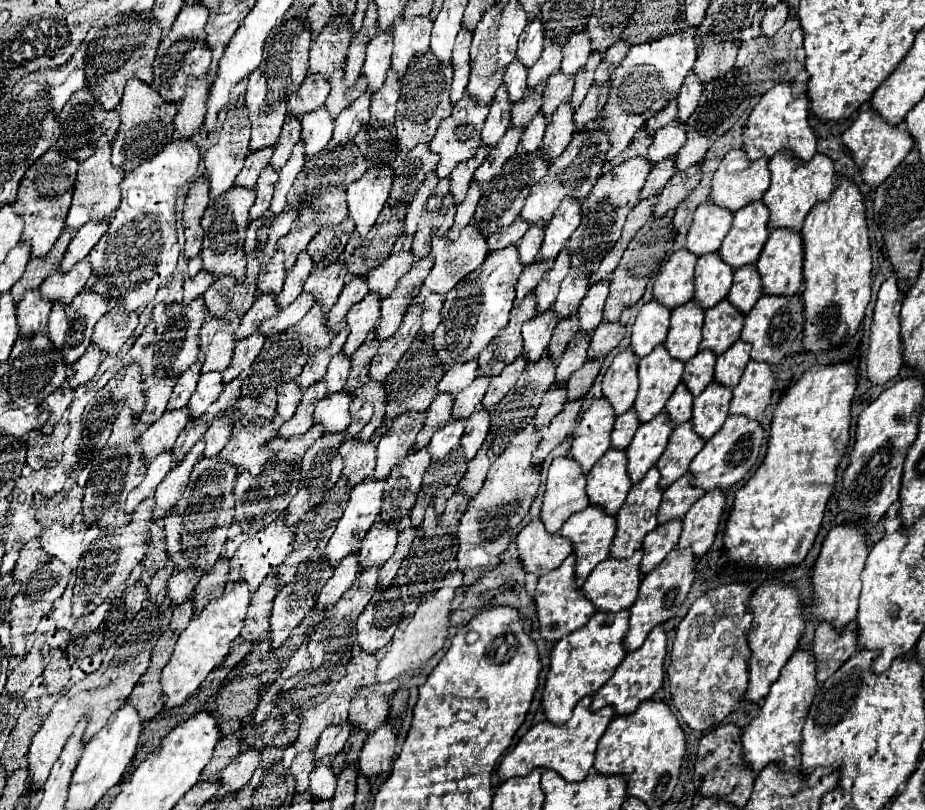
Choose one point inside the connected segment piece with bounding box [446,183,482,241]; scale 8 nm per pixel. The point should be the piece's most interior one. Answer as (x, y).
(464, 211)

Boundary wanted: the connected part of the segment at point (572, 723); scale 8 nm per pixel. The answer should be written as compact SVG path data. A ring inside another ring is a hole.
M578 702L573 710L572 717L565 724L554 725L552 721L536 723L518 741L518 745L502 759L502 763L498 767L498 775L502 779L522 777L522 775L528 775L534 767L544 767L544 769L558 771L566 781L584 779L594 765L594 753L596 753L598 739L604 735L612 717L614 717L612 707L604 707L600 711L591 711L590 706L586 708Z

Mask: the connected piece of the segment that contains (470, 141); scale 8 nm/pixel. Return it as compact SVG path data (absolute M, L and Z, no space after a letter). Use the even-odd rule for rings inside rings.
M466 93L466 97L454 105L450 119L446 119L442 125L438 125L436 135L430 141L430 149L440 155L440 163L436 167L438 179L450 177L450 171L454 171L458 163L468 161L476 153L476 149L480 147L480 131L486 121L486 115L488 115L488 107L480 107L478 103L472 103L472 99L468 99L468 93Z

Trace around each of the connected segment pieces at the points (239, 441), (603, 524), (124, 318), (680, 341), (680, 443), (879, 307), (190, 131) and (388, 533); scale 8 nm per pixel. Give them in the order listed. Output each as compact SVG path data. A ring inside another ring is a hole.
M270 423L264 427L240 427L234 431L226 447L218 453L216 459L234 465L236 469L244 469L250 475L260 475L264 463L270 459L270 451L264 449L264 443L274 437L278 431L278 423Z
M588 505L584 511L574 513L560 529L568 537L576 553L576 581L584 585L590 571L608 557L616 533L616 519L602 507Z
M114 307L96 323L92 333L92 345L96 345L104 355L118 355L122 345L134 333L136 325L136 313L128 313L122 307Z
M692 299L676 309L672 309L670 331L664 347L668 353L680 361L688 361L700 351L702 341L704 309Z
M692 421L680 423L674 429L674 433L670 435L670 441L668 441L664 453L656 463L656 467L658 467L660 475L662 475L660 487L668 487L678 477L682 477L688 471L690 461L694 459L694 455L702 447L704 447L704 439L700 439L700 435L694 433Z
M890 275L878 293L874 307L874 321L870 329L870 349L868 349L868 377L874 383L886 383L898 375L904 359L902 359L902 339L900 339L900 307L902 307L902 291L898 289L898 277Z
M210 77L196 79L188 85L186 97L180 103L180 109L174 117L176 133L182 133L182 139L192 139L204 121L204 95L208 93Z
M376 521L368 531L368 535L364 537L362 549L358 553L360 571L368 567L382 567L394 553L396 537L398 537L398 529L394 523Z

